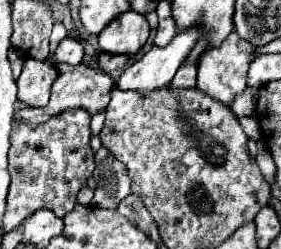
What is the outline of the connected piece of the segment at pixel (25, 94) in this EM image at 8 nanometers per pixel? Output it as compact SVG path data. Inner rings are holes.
M27 58L23 64L23 72L17 78L19 88L19 100L33 108L43 108L49 102L49 90L51 84L57 80L57 68L53 64L39 62L33 58Z

